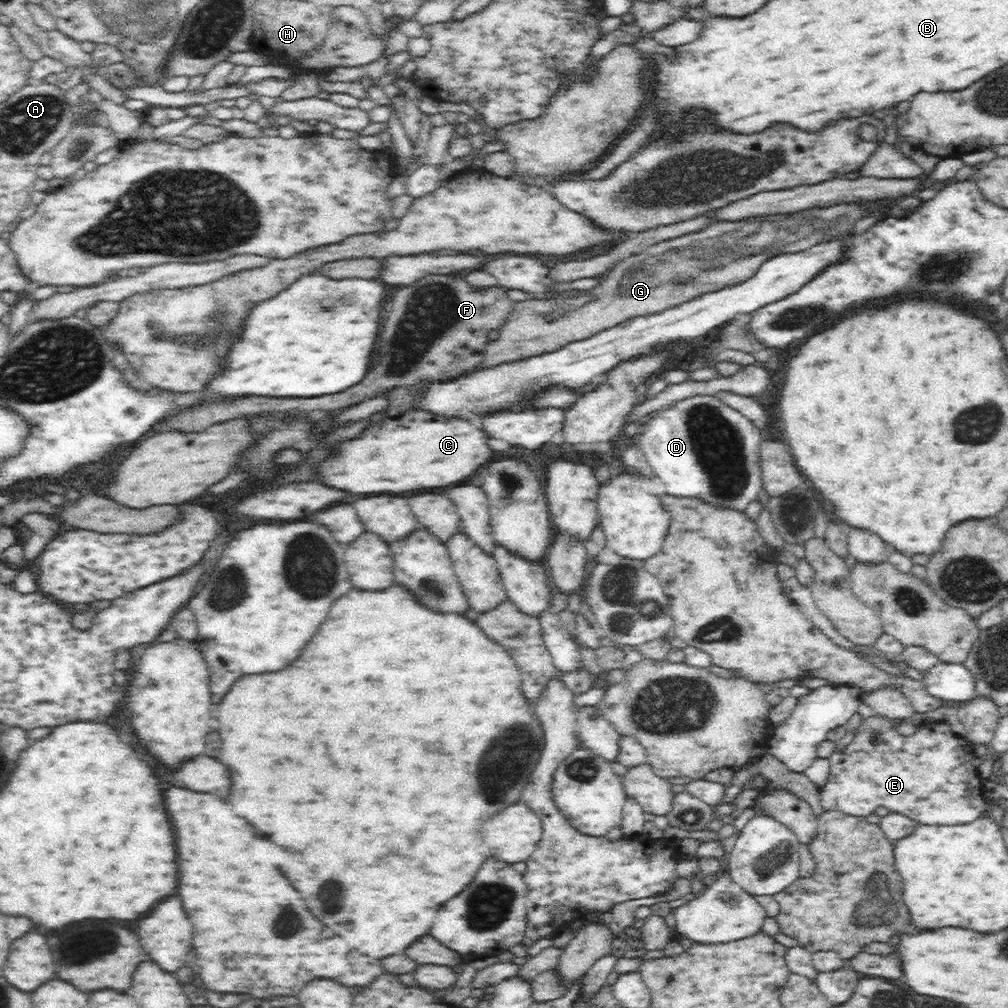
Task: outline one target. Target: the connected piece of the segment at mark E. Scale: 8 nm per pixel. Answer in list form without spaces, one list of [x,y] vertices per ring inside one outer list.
[[[868,717],[862,726],[858,728],[853,741],[848,744],[844,749],[835,751],[829,757],[829,763],[831,770],[829,772],[826,782],[821,786],[818,796],[820,796],[820,806],[825,812],[840,812],[850,816],[866,817],[870,814],[874,814],[878,808],[887,808],[890,813],[904,814],[912,819],[921,822],[924,825],[936,826],[936,825],[956,825],[966,824],[981,817],[986,806],[986,798],[982,794],[982,778],[971,763],[974,757],[973,743],[968,742],[965,738],[962,738],[952,732],[950,724],[944,721],[932,721],[928,720],[925,723],[917,726],[916,732],[910,736],[904,736],[896,732],[892,726],[890,726],[890,720],[882,717]]]

